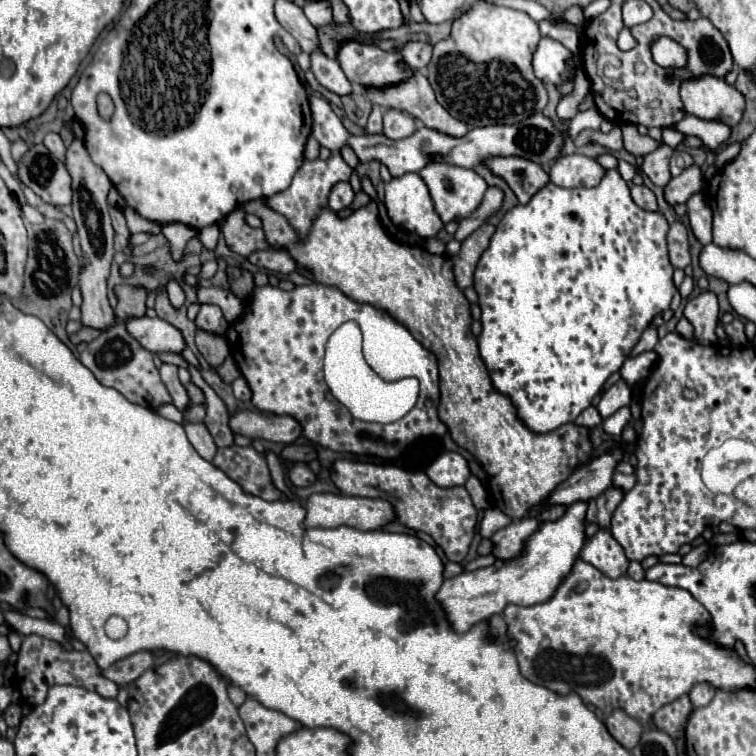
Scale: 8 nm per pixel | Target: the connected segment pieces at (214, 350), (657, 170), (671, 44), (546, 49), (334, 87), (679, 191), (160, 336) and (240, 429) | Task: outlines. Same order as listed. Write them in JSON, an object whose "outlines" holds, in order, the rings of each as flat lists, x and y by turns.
{"outlines":[[[197,330,195,334,195,344,199,348,199,352,203,354,203,358,211,364,211,366,221,366,223,360,229,354,229,346,227,340,219,334,211,334,205,330]],[[663,144,663,146,659,146,657,150,653,150,645,156,645,162,643,162,641,170,651,178,651,182,655,186,665,186,671,180,671,174,669,174,671,154,673,154,673,150]],[[661,38,657,42,653,42,653,58,657,60,657,64,669,68,669,66,685,66,685,50,669,38]],[[541,38,533,52,535,76,545,84,557,84,557,80,561,80,561,72,565,72,565,56,571,56,571,52,561,42]],[[315,52,311,54,311,70,315,78,321,82,321,86,325,86,329,92,335,92,339,96,347,96,353,92,353,86,343,74,337,60,331,60,325,54]],[[697,164,685,168,681,176,673,178,663,190,665,190,665,200,673,206,679,202,687,202,695,192,701,192,705,186,705,178,701,174,701,168]],[[143,316,141,320,129,320,127,324,131,336,139,340,143,348,149,352,171,352,181,354,185,350,185,338,181,330,161,318]],[[241,410,231,416,229,424,235,434,279,444,293,444,301,436,301,424,293,416,265,416,255,410]]]}

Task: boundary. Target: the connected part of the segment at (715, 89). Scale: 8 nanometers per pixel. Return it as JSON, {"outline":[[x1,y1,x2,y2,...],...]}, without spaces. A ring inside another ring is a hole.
{"outline":[[713,76,681,84,681,100,687,114,701,120,719,120,727,126,735,126,745,110,745,98,725,80]]}

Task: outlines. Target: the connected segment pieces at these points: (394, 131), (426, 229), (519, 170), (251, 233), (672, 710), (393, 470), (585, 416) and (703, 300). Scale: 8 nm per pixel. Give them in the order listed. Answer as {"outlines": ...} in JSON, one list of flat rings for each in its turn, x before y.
{"outlines":[[[387,110,383,116,383,134,391,140,407,138,415,132,415,122,411,116,405,116,401,110]],[[415,172,391,178,385,185,385,207,393,224,421,238,433,238,443,222,433,208,427,184]],[[495,156,483,164,509,184,519,204,527,204,531,196,549,182,549,174,539,168,539,164,533,164,531,160,519,156]],[[241,208,233,210,227,220,225,220,225,226,223,226,223,234,225,234,225,240,227,240,227,246,241,254,241,256,249,256,251,252,255,250,267,250,267,242,265,242,265,236,263,236,263,230,261,228,251,228,245,224,243,220,245,212]],[[681,696,679,700,659,708,653,714,653,724,665,734,669,734,673,740,677,740,677,738,683,738,685,734,685,720,689,712,691,712,691,700,689,696]],[[337,460,331,478,343,494,389,500,397,512,397,522,429,534,445,550,449,560,461,562,467,556,469,544,475,536,473,528,477,524,477,510,465,486,439,488,425,472,407,472,399,466,377,466,351,460]],[[589,406,585,412,581,412,581,416,575,420,577,426,585,426,585,428,597,426,597,424,601,424,601,422,603,422,603,420,601,420,597,408,593,408,593,406]],[[703,292,691,298,685,306,685,318,695,326,695,338,701,344,717,344,715,328,719,320,719,304,713,292]]]}

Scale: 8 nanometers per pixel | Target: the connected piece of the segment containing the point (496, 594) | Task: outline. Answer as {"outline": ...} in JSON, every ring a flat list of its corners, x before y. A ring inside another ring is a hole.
{"outline":[[573,502,565,508,565,514,557,520,539,522,539,528,525,540,523,550,509,560,495,560,495,564,463,572,443,582,437,600,447,610,447,618,457,632,467,632,481,620,501,614,507,604,531,606,547,602,561,582,579,560,581,548,587,542,585,536,585,514,587,502]]}

